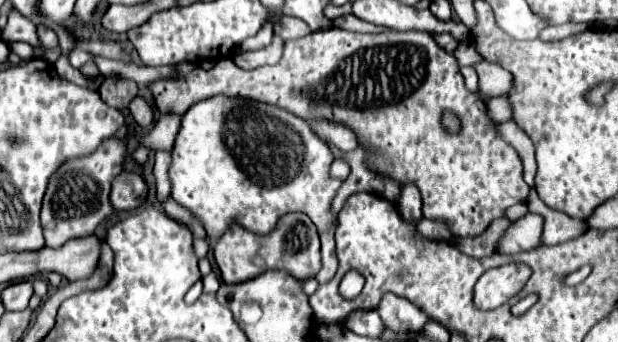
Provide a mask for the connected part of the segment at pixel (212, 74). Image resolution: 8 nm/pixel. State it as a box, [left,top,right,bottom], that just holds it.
[150,27,530,237]

